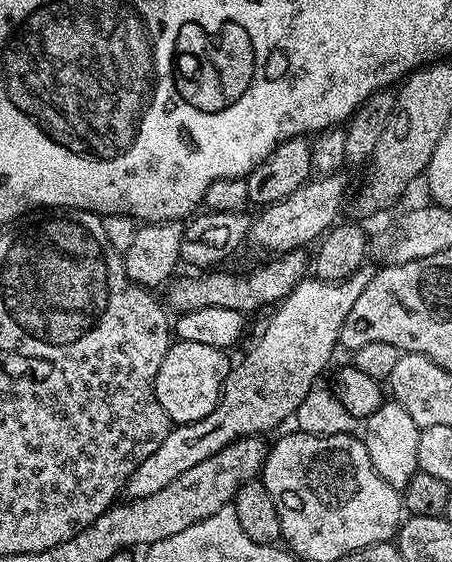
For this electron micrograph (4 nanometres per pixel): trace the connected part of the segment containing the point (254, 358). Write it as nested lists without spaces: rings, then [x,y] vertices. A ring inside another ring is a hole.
[[[363,266],[359,271],[353,272],[345,280],[319,280],[316,278],[306,278],[300,280],[287,294],[280,304],[276,305],[273,317],[269,320],[269,325],[261,332],[261,337],[253,344],[253,349],[242,358],[241,361],[232,365],[229,377],[225,379],[225,388],[221,392],[221,400],[207,414],[207,418],[199,418],[199,422],[190,424],[179,424],[170,427],[167,438],[163,438],[163,443],[159,445],[159,450],[151,454],[148,458],[143,458],[139,466],[127,478],[123,492],[129,500],[142,500],[151,498],[158,490],[163,490],[163,486],[168,486],[179,478],[179,474],[191,470],[191,466],[199,466],[207,458],[219,454],[219,450],[226,448],[228,444],[233,444],[236,440],[244,440],[247,436],[260,437],[261,432],[269,432],[272,428],[277,428],[285,419],[292,417],[297,411],[299,402],[307,398],[307,394],[318,383],[321,371],[329,364],[329,359],[333,356],[333,347],[338,347],[341,338],[341,327],[351,314],[351,306],[355,306],[355,301],[359,294],[371,282],[374,269]]]

